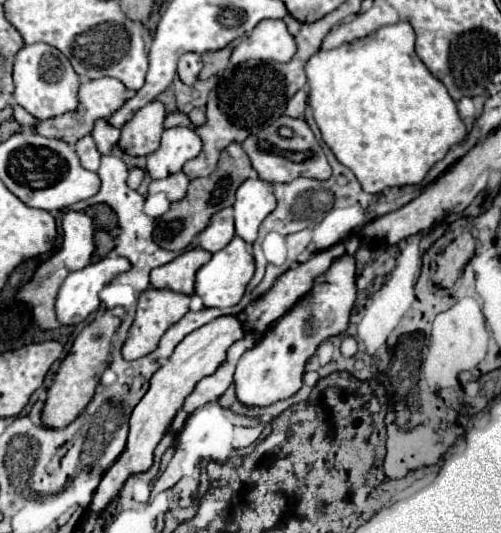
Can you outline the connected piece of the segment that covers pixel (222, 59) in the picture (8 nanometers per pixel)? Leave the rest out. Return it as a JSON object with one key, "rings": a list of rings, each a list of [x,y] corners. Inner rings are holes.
{"rings":[[[228,44],[226,48],[222,48],[222,50],[218,50],[218,52],[206,52],[206,54],[202,54],[204,68],[202,68],[202,72],[200,72],[200,78],[210,78],[210,76],[214,76],[216,72],[224,70],[224,68],[228,66],[228,62],[230,62],[232,50],[234,50],[234,44]]]}

